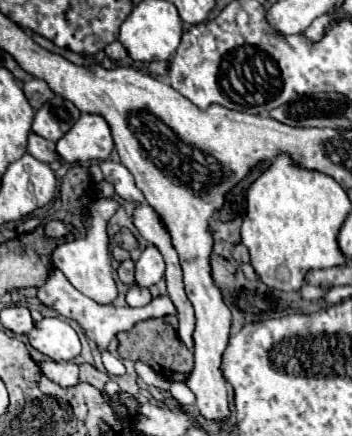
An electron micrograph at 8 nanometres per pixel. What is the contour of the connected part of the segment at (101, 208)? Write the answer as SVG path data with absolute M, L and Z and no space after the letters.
M101 198L91 202L91 210L87 210L87 234L75 238L71 242L63 242L53 250L53 266L59 268L67 280L85 296L93 298L95 302L109 304L117 296L117 286L113 280L113 268L109 258L109 236L107 236L107 222L117 210L117 202Z

